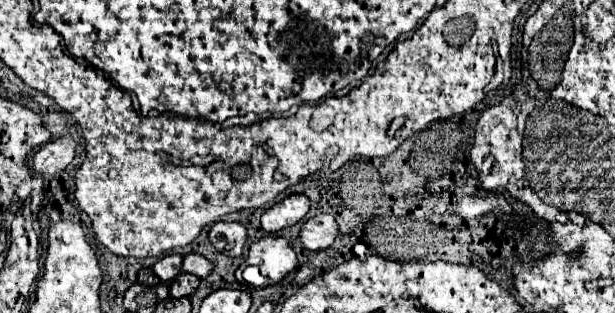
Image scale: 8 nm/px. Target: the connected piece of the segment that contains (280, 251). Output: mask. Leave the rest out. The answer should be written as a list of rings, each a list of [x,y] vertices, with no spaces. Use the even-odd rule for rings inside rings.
[[[264,236],[252,242],[246,264],[262,264],[262,272],[272,284],[280,282],[298,264],[294,250],[282,236]]]

